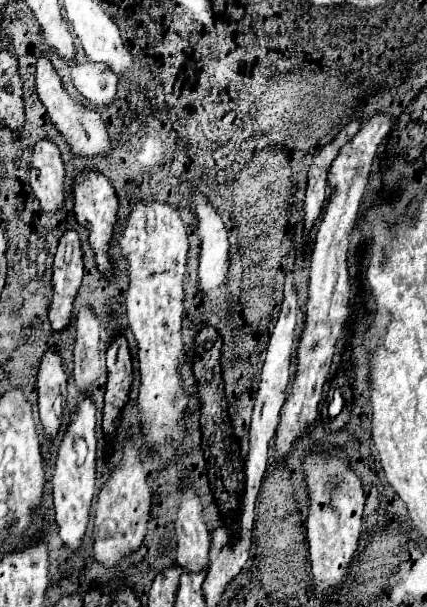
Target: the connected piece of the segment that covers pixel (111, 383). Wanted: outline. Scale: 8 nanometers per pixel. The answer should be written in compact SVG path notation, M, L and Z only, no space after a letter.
M123 332L115 334L107 346L107 384L105 384L105 410L103 410L103 430L107 436L115 434L119 412L127 402L131 388L131 352Z

